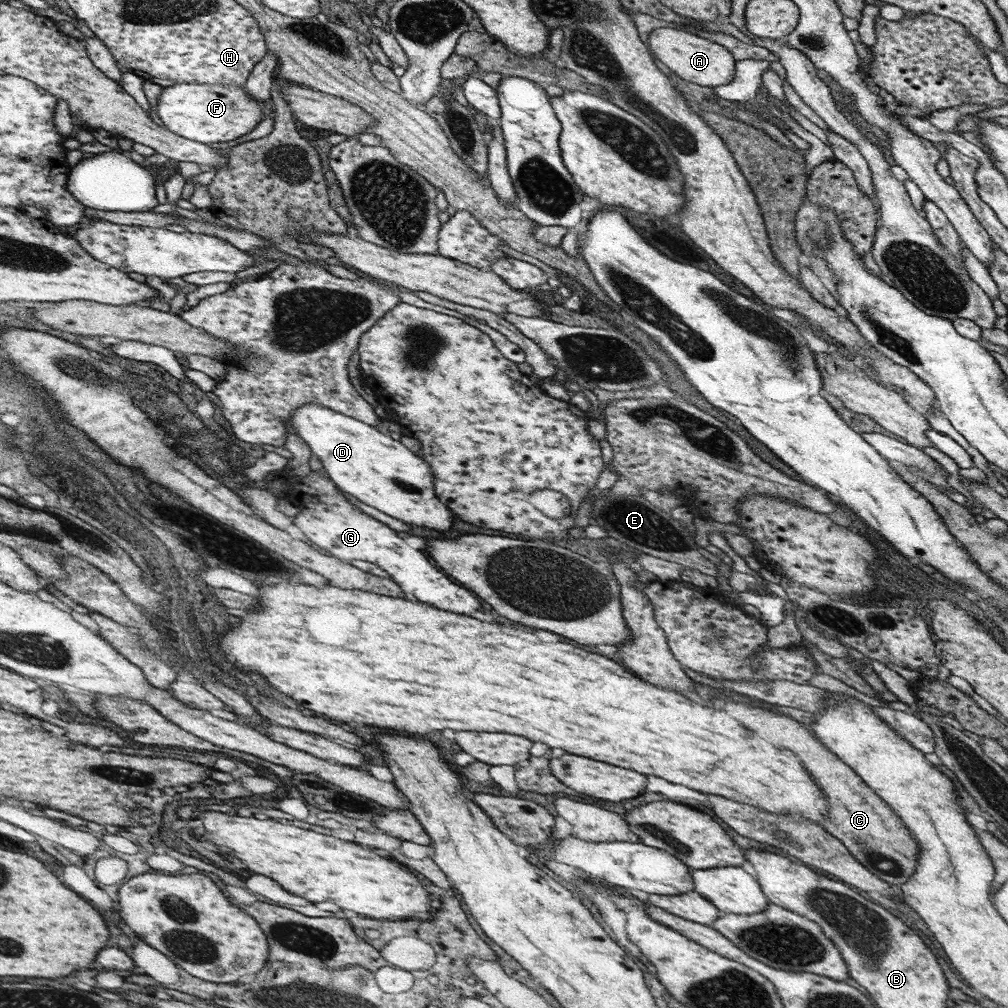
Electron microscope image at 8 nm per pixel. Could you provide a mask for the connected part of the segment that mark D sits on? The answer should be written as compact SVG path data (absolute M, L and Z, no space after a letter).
M308 403L296 410L291 424L294 424L297 436L308 445L312 456L318 457L332 482L340 484L350 496L414 526L440 532L452 528L454 514L434 496L435 470L389 434L318 403Z

